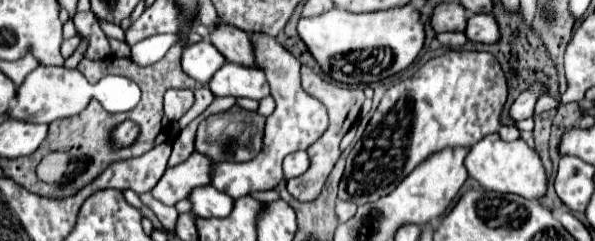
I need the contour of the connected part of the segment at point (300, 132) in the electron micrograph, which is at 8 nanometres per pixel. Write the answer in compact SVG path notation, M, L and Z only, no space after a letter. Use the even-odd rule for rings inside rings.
M248 33L252 47L254 47L254 61L256 67L264 71L270 83L270 95L276 101L274 113L266 119L266 135L264 135L264 149L258 157L246 163L214 163L212 165L212 185L218 191L226 191L230 197L238 199L252 191L260 189L274 189L282 181L282 159L288 153L308 149L316 143L324 131L328 129L328 113L326 107L308 95L300 85L300 61L284 49L276 37L266 33Z

